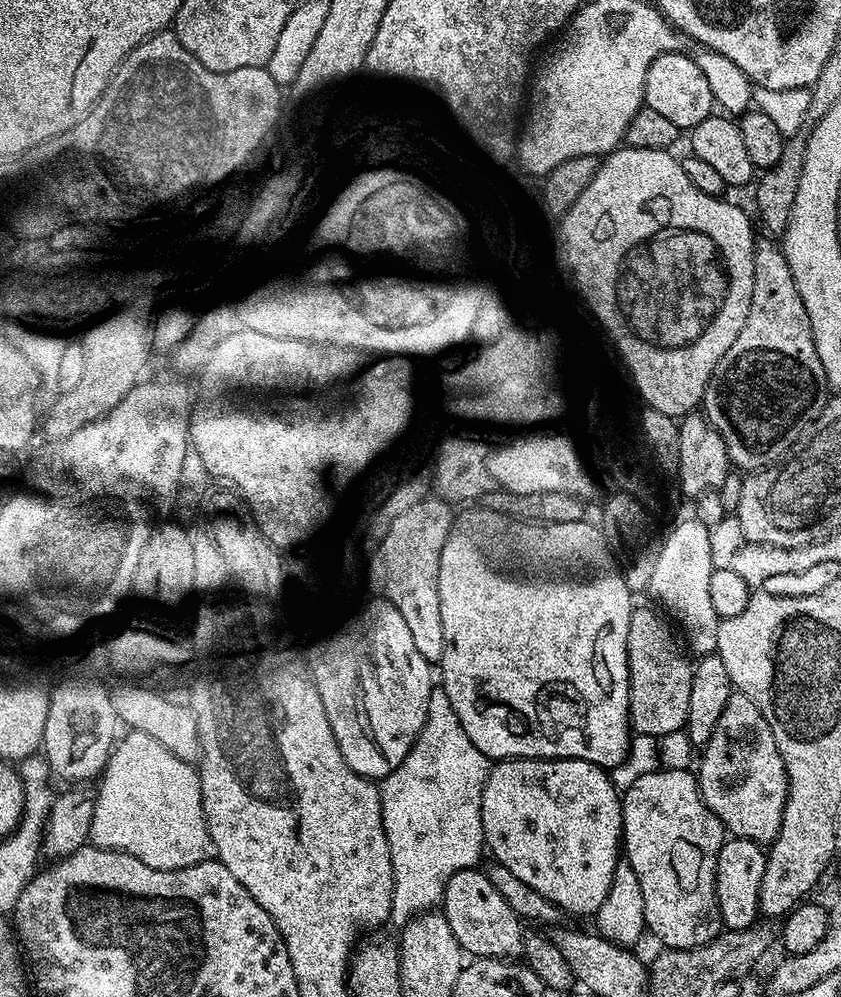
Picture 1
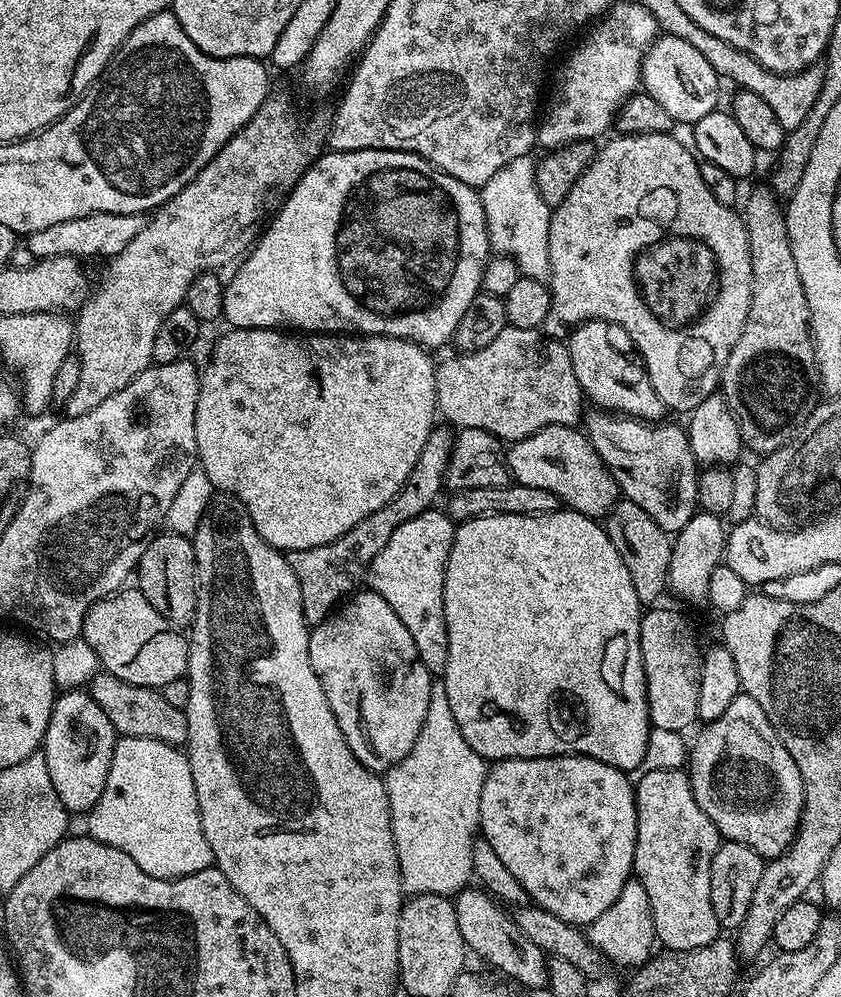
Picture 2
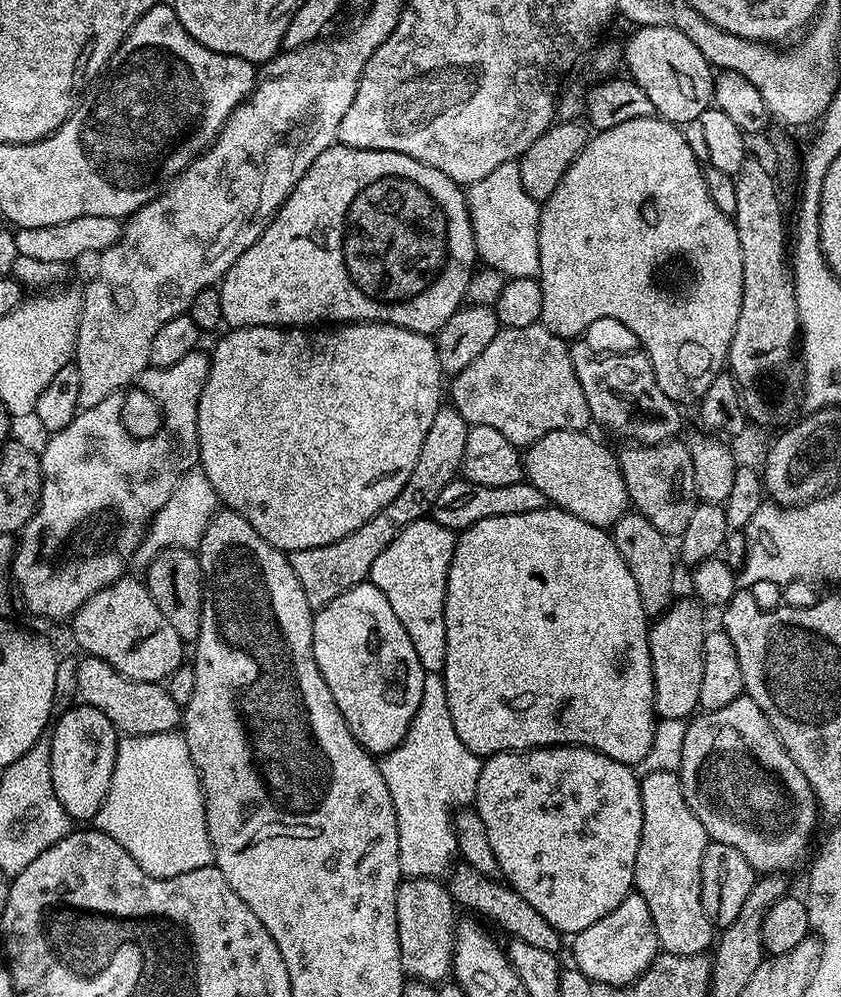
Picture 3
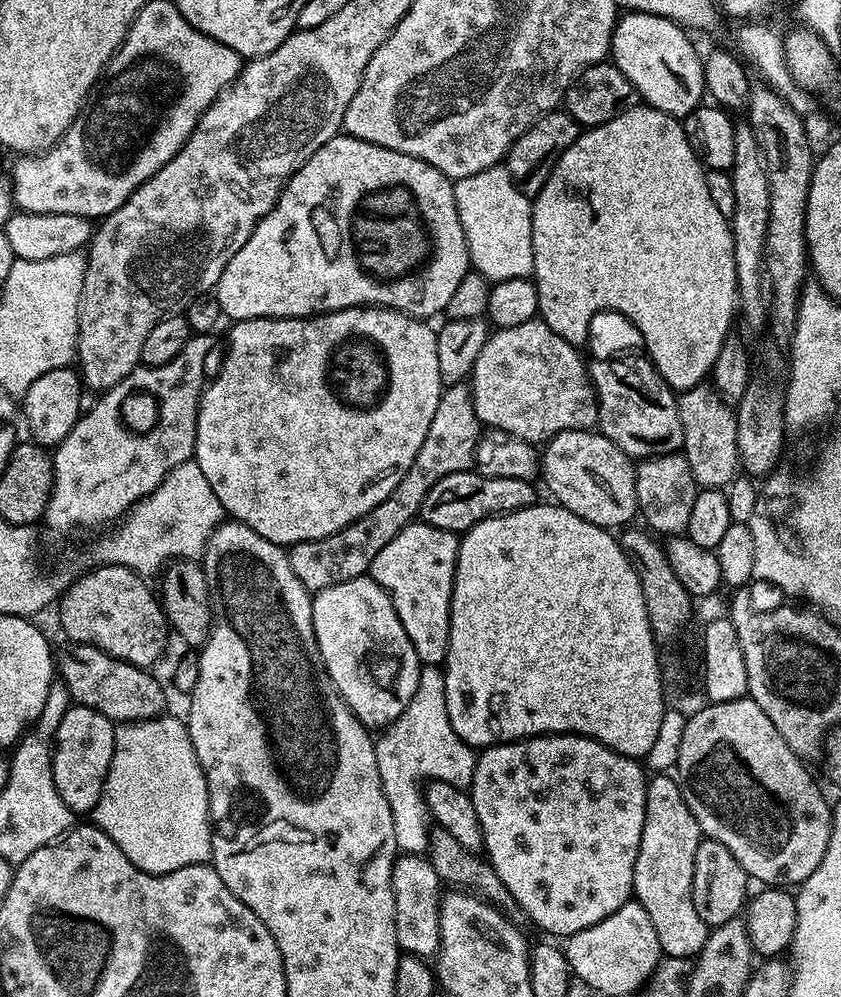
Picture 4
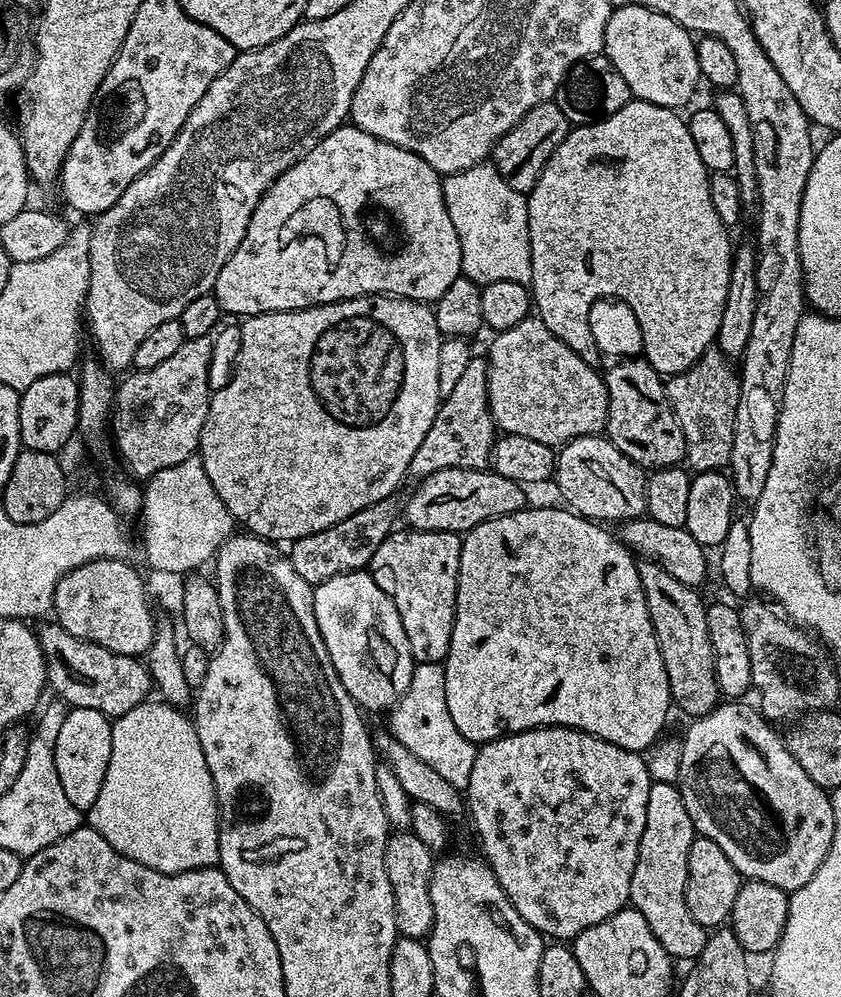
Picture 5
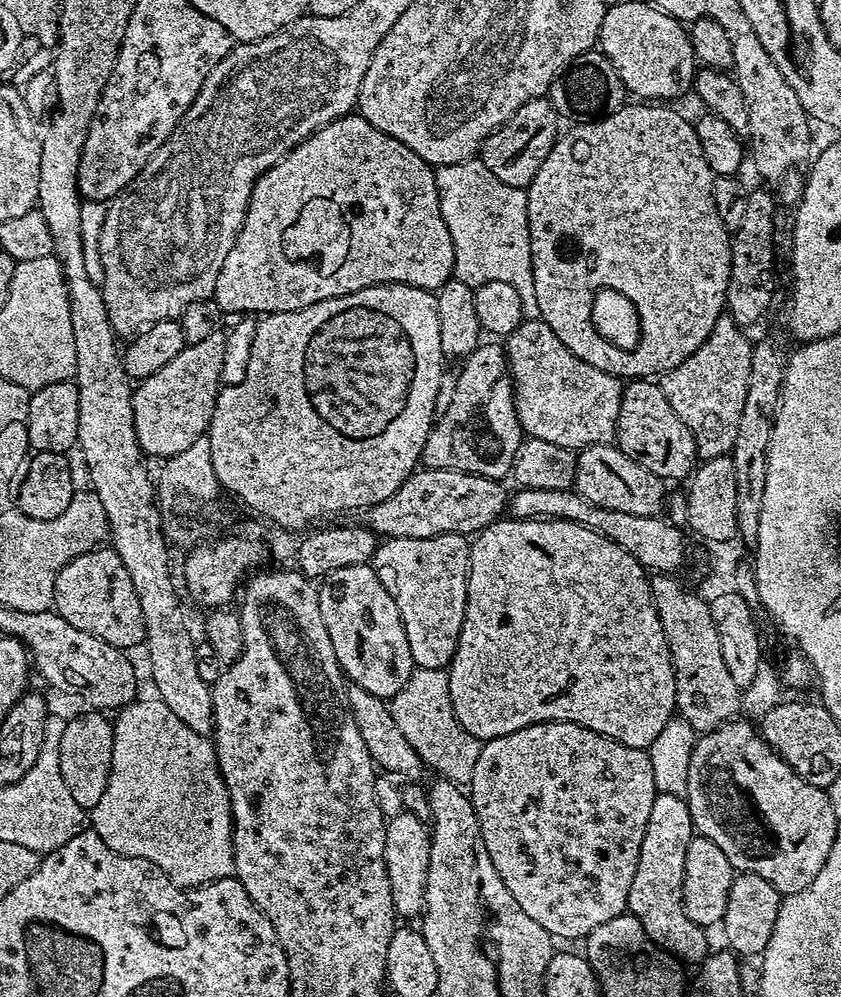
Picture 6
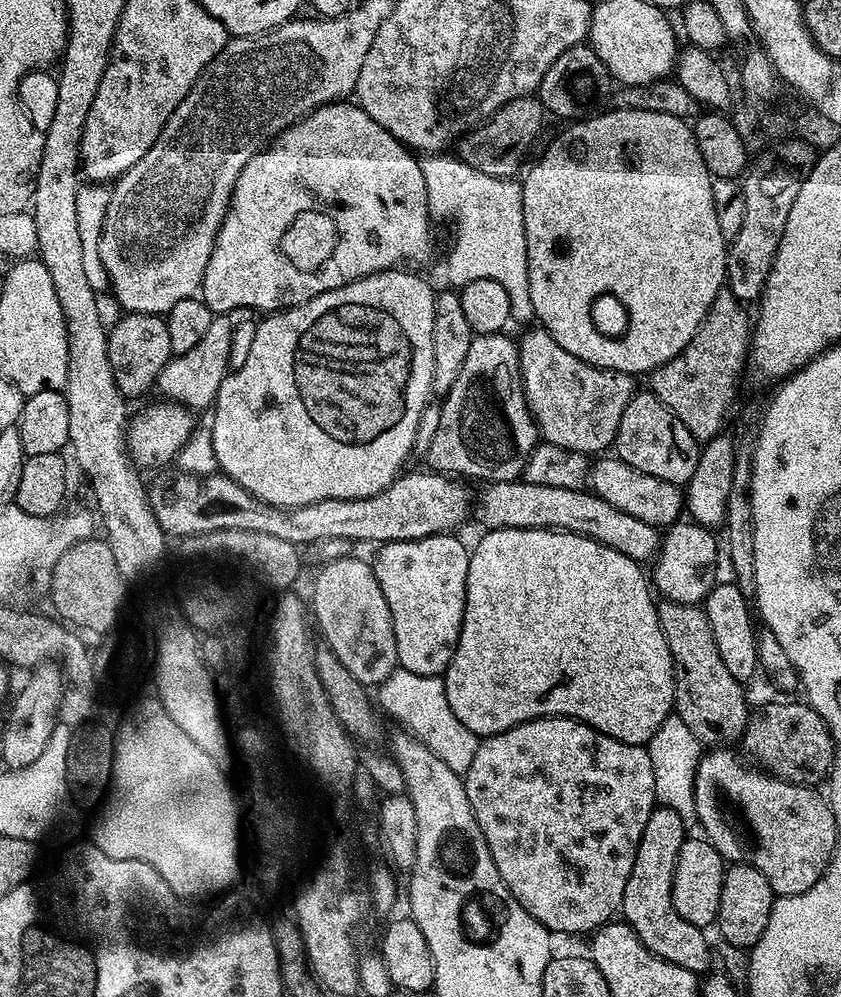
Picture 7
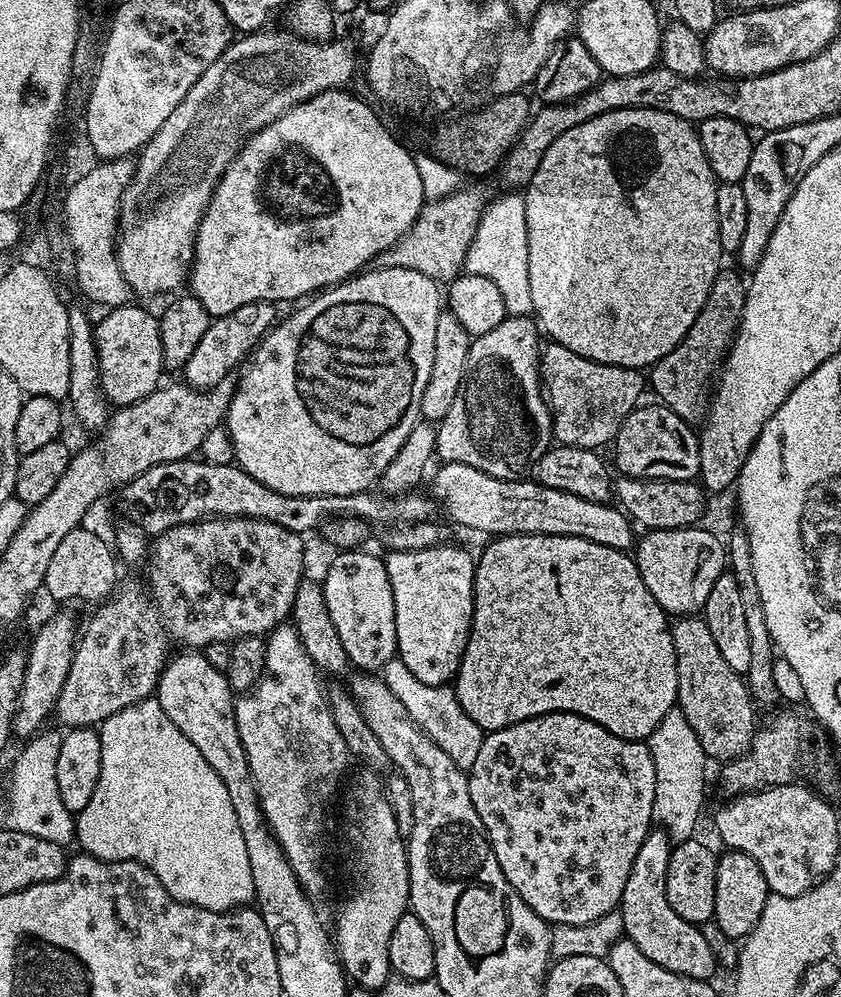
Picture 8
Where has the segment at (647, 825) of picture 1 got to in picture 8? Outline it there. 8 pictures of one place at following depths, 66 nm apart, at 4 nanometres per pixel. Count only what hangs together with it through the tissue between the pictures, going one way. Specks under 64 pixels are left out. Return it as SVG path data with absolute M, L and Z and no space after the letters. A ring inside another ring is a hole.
M663 830L649 831L648 837L642 842L638 858L634 858L634 866L630 866L630 878L626 878L626 890L622 890L618 905L624 936L634 942L634 946L638 946L638 950L642 950L650 962L658 962L658 966L686 978L711 981L718 967L709 943L697 925L674 914L666 898L666 870L670 866L673 847L668 833Z

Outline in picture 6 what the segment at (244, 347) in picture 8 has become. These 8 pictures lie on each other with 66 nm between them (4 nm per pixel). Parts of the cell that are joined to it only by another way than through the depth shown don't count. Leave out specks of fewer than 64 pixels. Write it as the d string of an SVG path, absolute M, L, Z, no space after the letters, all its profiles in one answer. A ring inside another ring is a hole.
M217 330L202 342L185 343L184 348L162 370L139 381L132 390L132 425L136 441L140 443L145 457L167 458L182 454L186 446L201 439L208 431L208 423L214 414L216 396L222 381L220 371L224 368L224 336Z

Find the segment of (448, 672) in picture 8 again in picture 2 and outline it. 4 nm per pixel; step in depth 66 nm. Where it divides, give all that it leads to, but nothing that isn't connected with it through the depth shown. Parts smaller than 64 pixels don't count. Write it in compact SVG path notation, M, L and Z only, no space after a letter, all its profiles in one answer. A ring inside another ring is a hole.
M429 510L418 514L418 518L410 518L410 522L402 522L390 534L390 542L382 546L382 554L368 567L366 580L371 591L386 598L390 610L402 618L402 626L410 630L410 638L414 638L414 646L429 672L442 674L446 670L446 654L450 654L444 621L444 575L457 525L447 511L436 511Z

